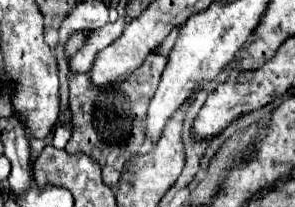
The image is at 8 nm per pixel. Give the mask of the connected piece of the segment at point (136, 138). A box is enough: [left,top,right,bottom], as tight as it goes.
[65,54,167,186]

